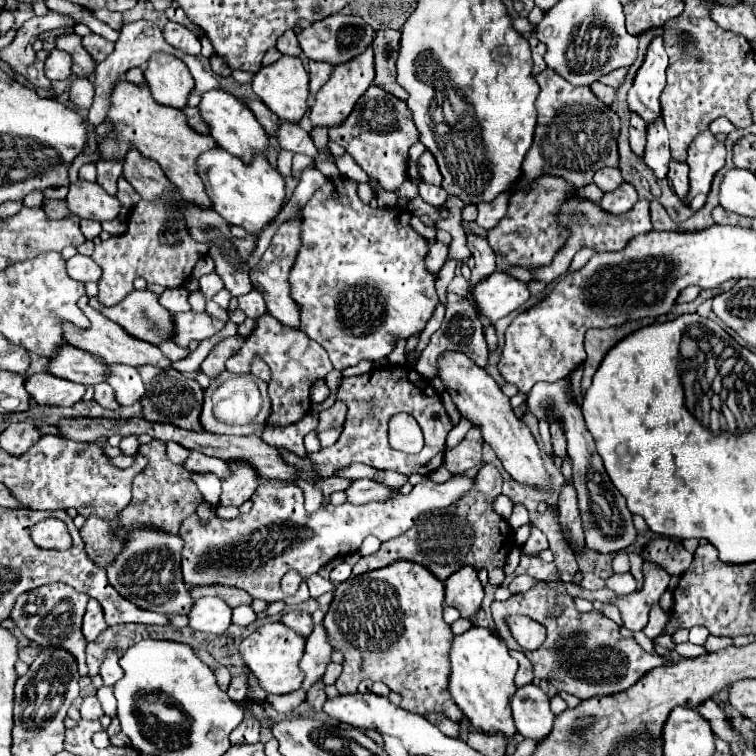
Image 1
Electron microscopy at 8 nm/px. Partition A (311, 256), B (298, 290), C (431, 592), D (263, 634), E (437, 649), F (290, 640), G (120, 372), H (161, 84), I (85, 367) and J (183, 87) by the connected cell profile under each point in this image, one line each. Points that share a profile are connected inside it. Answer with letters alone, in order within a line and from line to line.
A B
C E
D F
G
H J
I

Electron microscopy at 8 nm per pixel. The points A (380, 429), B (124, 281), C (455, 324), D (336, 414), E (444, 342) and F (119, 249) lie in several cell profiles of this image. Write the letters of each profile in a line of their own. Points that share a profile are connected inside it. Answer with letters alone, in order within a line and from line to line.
A
B F
C E
D

